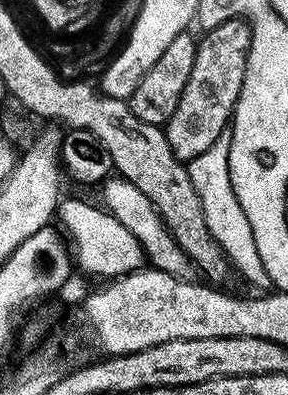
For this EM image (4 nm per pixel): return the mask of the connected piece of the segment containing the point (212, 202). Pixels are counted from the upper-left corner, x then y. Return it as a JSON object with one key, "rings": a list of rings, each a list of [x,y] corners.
{"rings":[[[224,134],[217,138],[217,142],[213,142],[213,146],[205,150],[205,154],[197,154],[197,158],[189,161],[187,173],[201,198],[207,229],[213,234],[224,257],[230,263],[231,260],[235,263],[236,270],[255,287],[255,290],[267,290],[272,287],[271,279],[261,262],[261,254],[257,254],[257,242],[253,242],[253,226],[249,226],[249,218],[245,216],[245,210],[241,210],[241,202],[237,202],[237,194],[229,178],[230,145],[230,135]]]}

